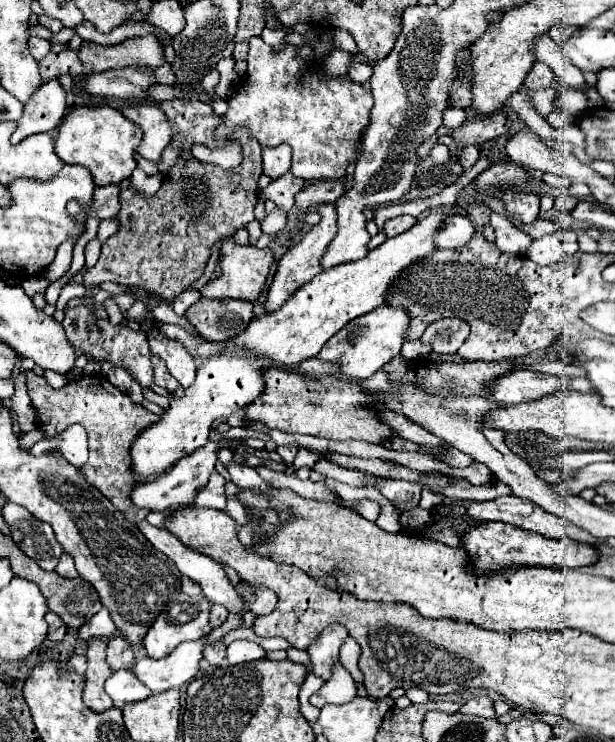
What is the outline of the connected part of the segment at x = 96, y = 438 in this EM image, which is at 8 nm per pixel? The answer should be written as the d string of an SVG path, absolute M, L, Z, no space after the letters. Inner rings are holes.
M32 371L28 375L28 395L32 401L32 407L36 411L38 427L46 433L46 437L54 437L62 433L68 425L82 425L88 433L89 458L80 468L86 475L88 483L100 489L104 497L108 497L128 521L138 523L142 521L150 511L140 509L132 503L130 493L132 489L142 481L132 473L132 459L130 459L130 447L134 439L152 423L160 421L160 415L154 415L146 411L142 405L134 403L126 393L122 393L118 387L114 387L108 379L104 385L104 379L98 375L83 375L62 389L52 389L44 377L34 375Z

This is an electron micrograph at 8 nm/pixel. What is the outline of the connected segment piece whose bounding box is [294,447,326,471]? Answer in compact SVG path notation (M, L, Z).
M300 447L298 449L298 455L296 455L296 459L294 459L294 471L298 471L300 467L314 467L320 459L326 459L326 453L318 453L318 451L310 451L310 449L306 449L306 447Z

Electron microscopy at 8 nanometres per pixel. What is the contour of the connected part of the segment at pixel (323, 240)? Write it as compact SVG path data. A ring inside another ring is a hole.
M334 203L318 205L318 213L320 213L320 221L296 245L292 245L284 253L284 257L278 261L278 271L274 275L274 281L272 281L268 297L266 297L266 311L280 309L280 305L284 305L284 301L296 291L296 287L308 283L308 279L312 279L312 277L316 277L316 273L320 273L320 257L324 255L324 249L330 245L330 241L336 235L336 205Z

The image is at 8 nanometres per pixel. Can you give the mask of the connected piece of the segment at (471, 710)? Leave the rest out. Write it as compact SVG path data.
M484 695L466 701L466 703L460 707L460 713L476 715L476 717L484 717L484 719L496 717L496 711L494 711L494 703L492 703L492 699L484 697Z

